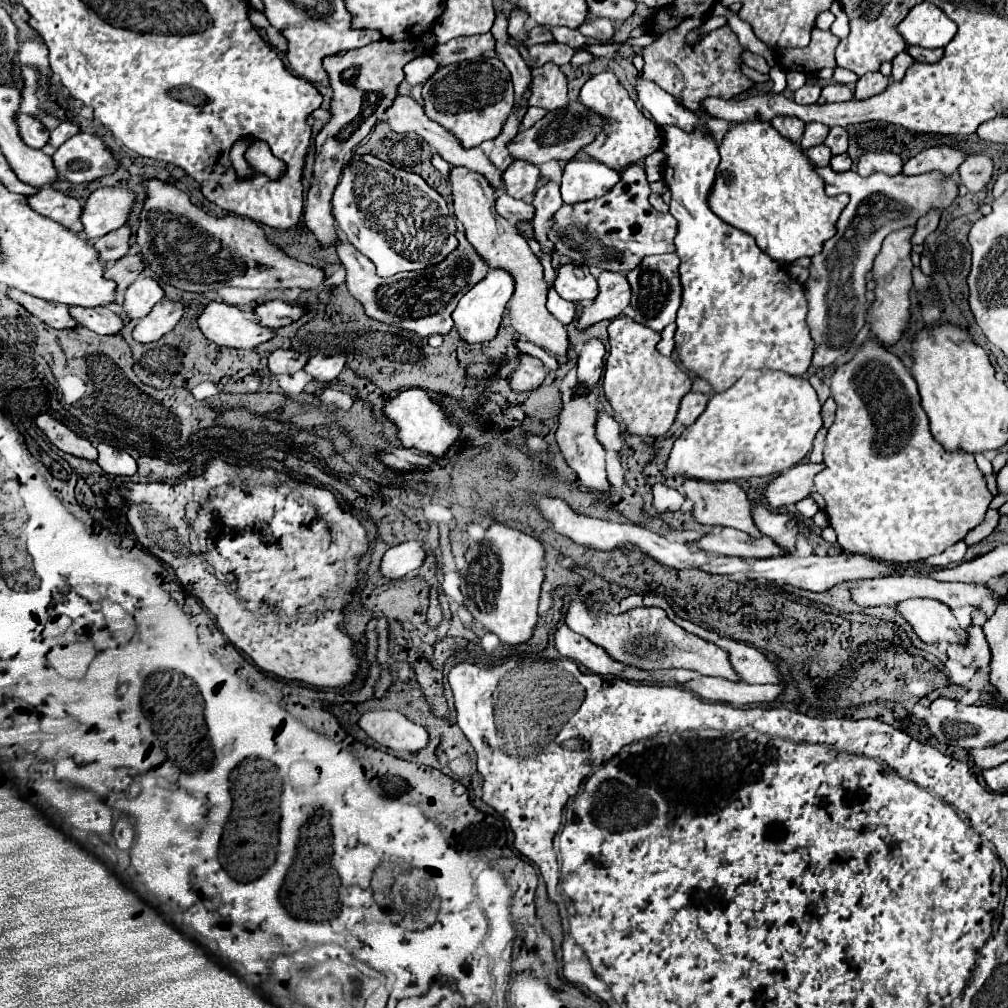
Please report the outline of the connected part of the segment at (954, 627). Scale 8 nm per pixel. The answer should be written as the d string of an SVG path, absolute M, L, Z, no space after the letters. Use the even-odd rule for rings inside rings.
M908 599L896 609L924 643L932 645L946 641L952 645L966 645L966 631L960 629L956 617L946 605L932 599Z

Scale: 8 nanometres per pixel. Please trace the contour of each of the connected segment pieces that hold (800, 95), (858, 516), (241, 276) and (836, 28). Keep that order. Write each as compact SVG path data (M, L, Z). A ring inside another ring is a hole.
M808 81L804 87L800 87L800 89L794 93L794 101L800 103L800 105L816 103L818 97L820 97L820 83L816 83L816 81Z
M864 341L858 347L856 355L848 363L836 367L834 375L830 377L830 387L832 387L832 397L834 397L838 409L836 409L836 419L834 419L834 423L826 435L826 447L824 447L824 465L826 467L824 467L824 471L820 471L814 477L814 489L824 497L824 503L826 503L824 511L828 515L830 527L838 535L838 545L846 553L852 553L852 555L866 555L870 559L878 559L884 563L908 563L914 559L924 559L924 557L942 553L946 547L962 541L964 535L984 519L984 513L988 511L988 503L992 501L992 493L988 491L986 479L980 473L980 469L976 467L976 461L972 455L968 455L964 451L962 453L960 451L958 453L946 453L942 449L942 445L938 445L934 441L934 437L930 435L930 429L928 429L928 417L920 405L916 381L910 375L910 371L906 371L904 363L896 355L886 351L878 341Z
M144 179L142 187L146 189L146 199L140 211L136 243L140 247L142 259L162 283L174 285L182 291L200 293L226 285L302 291L312 291L324 285L324 269L284 255L280 249L266 241L258 223L238 215L226 215L222 219L212 217L192 205L184 191L162 179ZM258 263L264 263L270 269L258 271Z
M834 1L834 5L830 7L830 11L836 15L836 21L834 25L830 27L830 31L838 37L838 39L844 39L848 35L848 19L846 19L846 13L842 11L842 7L838 5L838 1Z

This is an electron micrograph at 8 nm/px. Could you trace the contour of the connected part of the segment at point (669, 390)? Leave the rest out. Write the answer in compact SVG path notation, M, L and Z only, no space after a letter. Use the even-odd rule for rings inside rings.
M616 317L608 325L610 355L604 369L604 395L616 417L624 423L628 435L662 437L674 423L682 397L690 391L692 381L670 357L662 357L656 349L660 333L642 327L632 317Z

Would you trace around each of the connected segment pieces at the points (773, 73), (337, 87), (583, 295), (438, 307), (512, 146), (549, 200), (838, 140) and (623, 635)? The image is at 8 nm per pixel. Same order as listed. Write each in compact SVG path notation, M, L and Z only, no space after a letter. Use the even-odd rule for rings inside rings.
M776 64L771 68L769 74L773 81L771 92L774 94L783 92L786 88L786 72L780 67L780 65Z
M382 39L378 43L370 43L366 47L346 51L342 55L332 55L324 59L324 69L330 75L330 87L334 91L330 103L330 121L320 129L314 139L314 181L304 201L304 221L306 227L316 235L318 243L326 247L336 247L338 243L338 227L334 223L330 211L330 195L338 183L340 169L344 165L344 155L352 151L382 119L382 111L392 103L396 87L404 79L402 67L414 59L426 55L424 45L418 39L406 41L388 41Z
M566 263L558 269L558 277L554 281L556 293L566 301L594 301L598 295L598 283L588 267Z
M462 231L456 233L458 247L452 255L444 259L444 263L426 267L422 271L414 273L398 273L394 277L378 277L374 263L364 257L356 255L354 257L354 247L342 239L338 243L338 257L346 269L346 285L350 295L358 299L370 319L396 325L400 329L408 329L420 337L430 337L430 335L448 335L452 329L452 311L458 305L458 299L474 287L480 279L486 277L486 263L478 259L474 253L474 247L470 247L466 235Z
M576 103L572 107L546 113L546 117L540 119L534 127L518 131L518 135L506 147L512 159L528 161L532 165L542 165L552 159L570 161L584 147L584 143L590 143L590 139L594 139L594 135L598 133L598 127L602 127L602 119L598 119L596 115L590 115L586 107Z
M554 181L540 183L534 195L534 237L540 243L540 249L544 255L552 257L556 253L554 243L548 239L548 233L554 227L554 213L560 209L558 207L558 195L560 195L560 185Z
M832 127L826 141L824 141L826 147L832 149L832 153L844 153L848 149L848 135L846 135L846 129L842 127Z
M572 601L568 615L566 615L566 625L576 631L578 635L586 635L588 641L594 645L600 645L610 657L642 667L642 669L668 669L668 667L682 667L682 669L692 669L698 671L700 675L710 675L710 677L722 677L728 681L734 681L736 675L732 673L730 663L726 661L726 653L684 631L676 623L672 623L662 609L646 607L646 609L630 609L624 615L596 615L592 617L590 611L582 601Z

